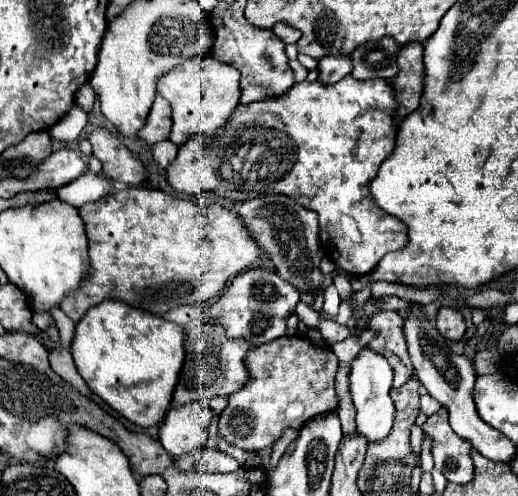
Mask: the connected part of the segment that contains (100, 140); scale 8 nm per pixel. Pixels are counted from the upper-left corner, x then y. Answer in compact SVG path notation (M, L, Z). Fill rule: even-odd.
M95 128L89 134L89 142L93 146L93 156L101 160L103 174L109 178L125 184L139 184L147 178L139 158L135 158L127 146L107 128Z

